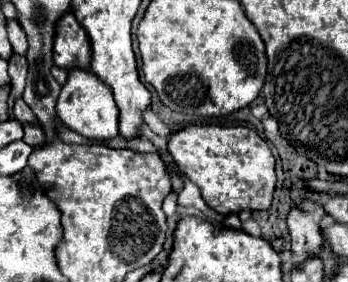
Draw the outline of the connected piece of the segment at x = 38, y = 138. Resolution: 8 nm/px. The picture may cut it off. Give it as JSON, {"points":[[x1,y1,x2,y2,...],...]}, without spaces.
{"points":[[24,124,24,142,26,142,26,144,30,144,32,148,42,146,42,144,46,142,42,128,32,126,32,124]]}

